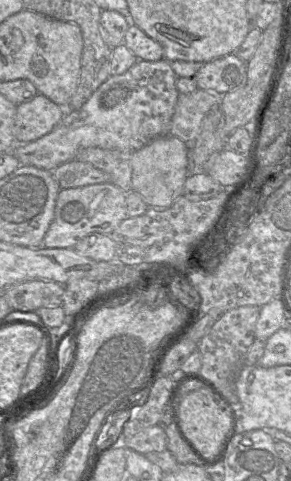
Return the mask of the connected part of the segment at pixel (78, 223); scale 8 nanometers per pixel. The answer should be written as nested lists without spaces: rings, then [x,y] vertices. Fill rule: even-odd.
[[[111,182],[61,189],[56,200],[54,218],[42,246],[68,249],[74,248],[80,240],[92,233],[111,235],[128,217],[126,196],[127,193]]]

